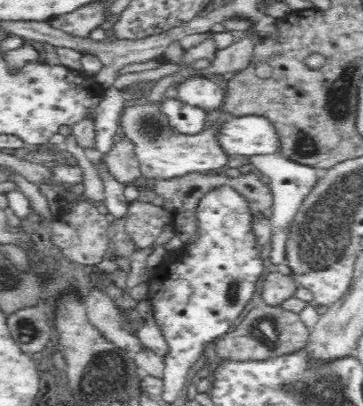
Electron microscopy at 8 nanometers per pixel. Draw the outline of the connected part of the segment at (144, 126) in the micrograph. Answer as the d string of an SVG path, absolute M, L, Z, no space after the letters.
M141 101L124 109L119 118L124 134L133 141L134 153L143 180L161 182L191 173L207 173L227 164L229 156L215 140L215 131L225 121L226 111L222 110L211 126L197 132L197 134L171 136L171 129L167 129L167 121L155 112L158 104L159 102L145 104Z

